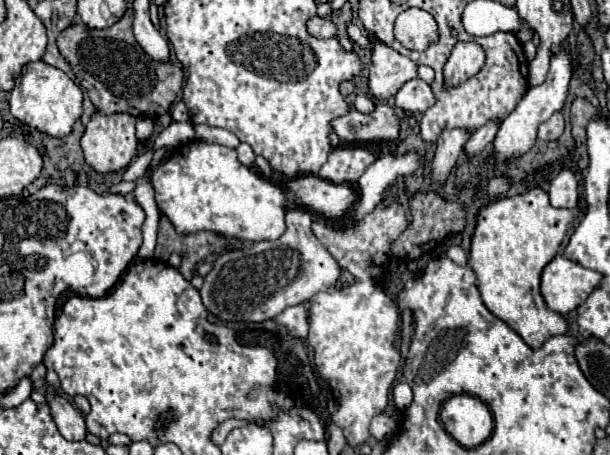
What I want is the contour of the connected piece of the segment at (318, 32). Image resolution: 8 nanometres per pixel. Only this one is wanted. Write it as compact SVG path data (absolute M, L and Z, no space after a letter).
M320 16L310 18L308 24L306 24L306 30L314 38L332 38L332 36L336 36L336 26L328 18L320 18Z

